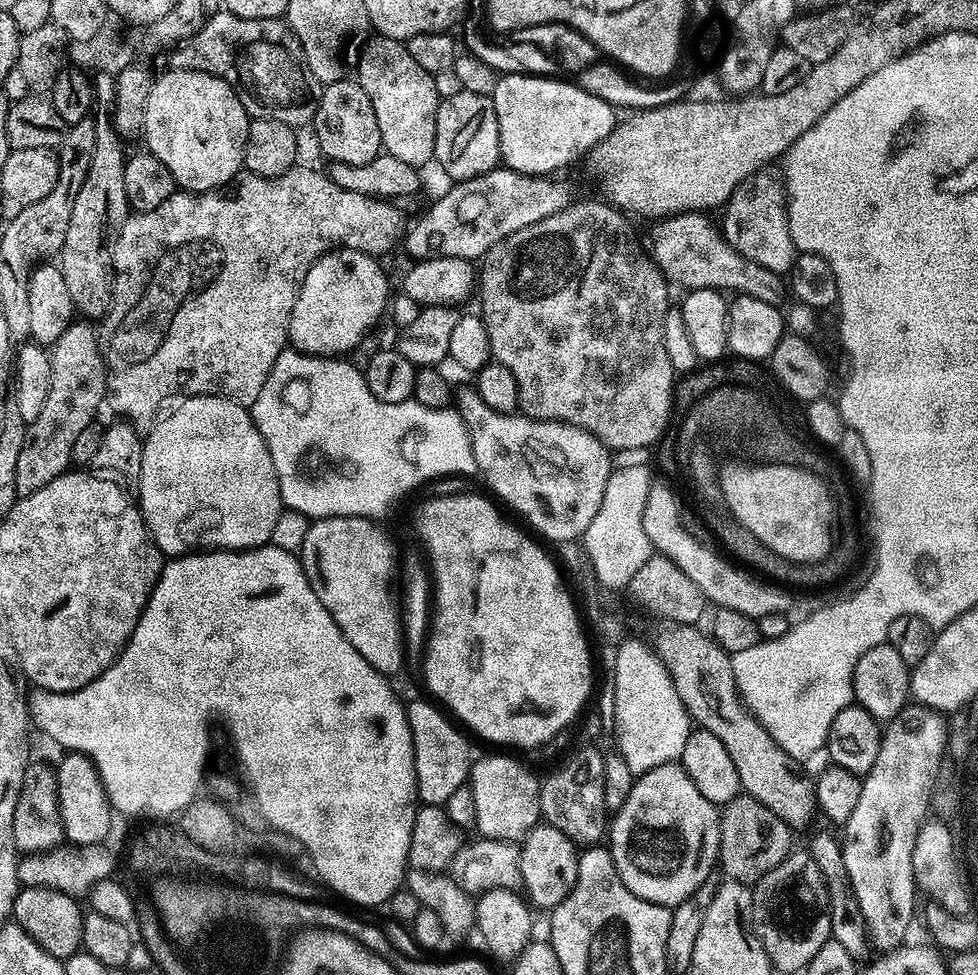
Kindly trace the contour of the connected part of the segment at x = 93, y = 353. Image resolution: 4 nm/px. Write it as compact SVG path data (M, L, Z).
M77 319L62 330L62 334L50 346L50 394L46 394L46 402L42 406L42 414L34 418L32 424L27 425L28 436L24 440L22 451L18 454L18 467L14 469L18 481L20 497L34 494L34 490L42 490L46 482L54 482L63 472L69 471L72 464L72 450L74 438L79 432L86 430L97 419L96 411L100 403L105 403L108 390L108 373L104 367L104 353L100 350L100 338L97 329L91 328L89 321Z

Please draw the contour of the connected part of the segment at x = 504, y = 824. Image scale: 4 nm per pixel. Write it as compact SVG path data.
M508 756L473 759L468 784L474 796L475 831L486 840L523 841L530 829L541 823L540 780Z

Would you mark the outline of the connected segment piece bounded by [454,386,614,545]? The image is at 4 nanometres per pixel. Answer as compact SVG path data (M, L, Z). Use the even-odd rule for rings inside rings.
M472 386L461 392L459 389L454 404L472 435L476 450L476 471L481 477L484 475L485 482L492 487L491 495L497 501L505 500L529 524L527 527L537 537L545 536L556 544L564 545L579 541L593 521L594 514L598 513L607 479L614 469L614 462L608 457L611 456L609 449L590 433L575 428L573 424L559 424L557 420L531 420L523 414L490 410L490 406L482 402Z

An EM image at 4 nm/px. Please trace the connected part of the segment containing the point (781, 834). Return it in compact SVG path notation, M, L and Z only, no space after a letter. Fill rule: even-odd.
M739 794L723 805L720 814L720 855L719 865L723 868L723 875L727 879L755 886L778 862L785 860L789 852L793 851L793 829L770 810L758 802L758 798L747 794Z

